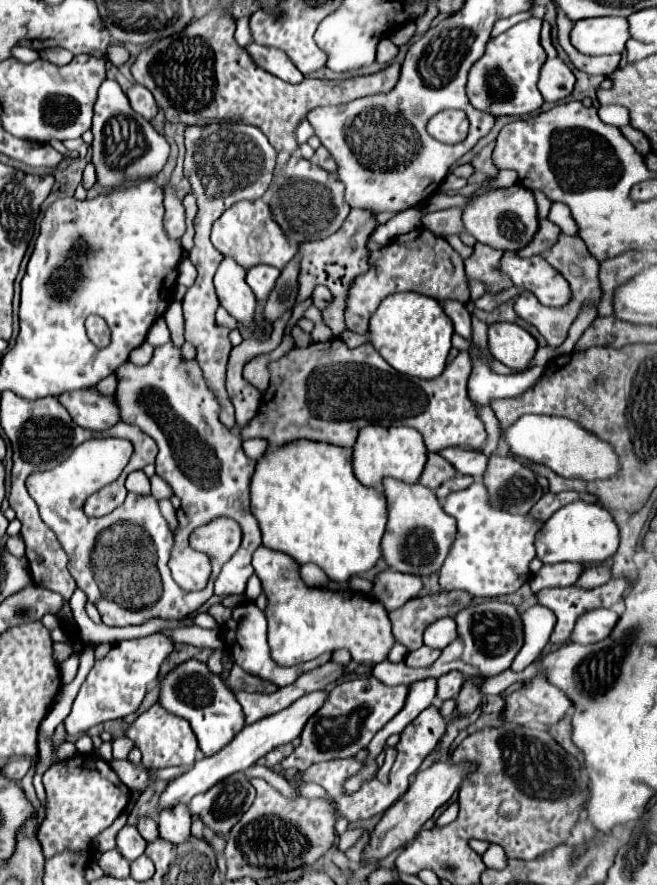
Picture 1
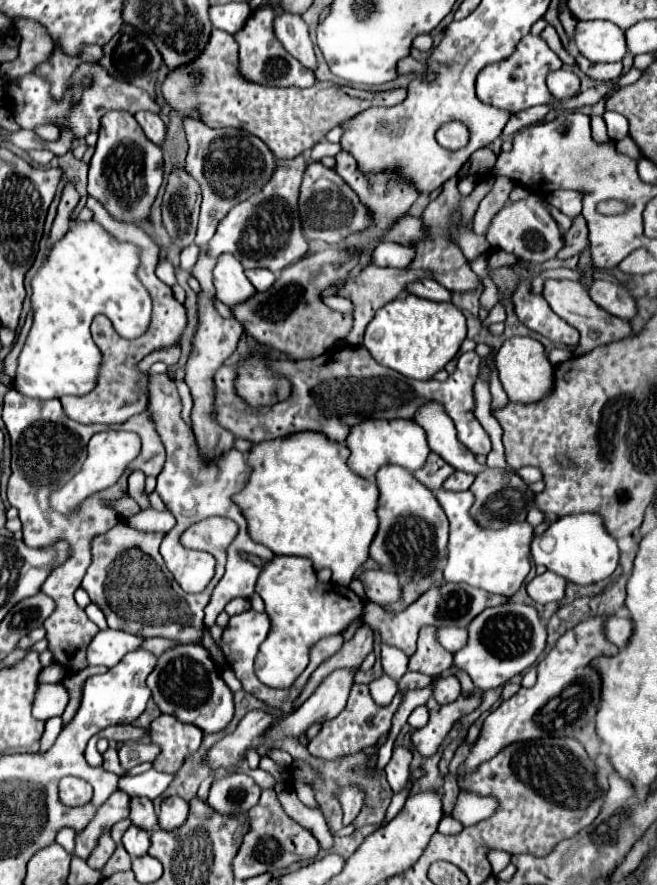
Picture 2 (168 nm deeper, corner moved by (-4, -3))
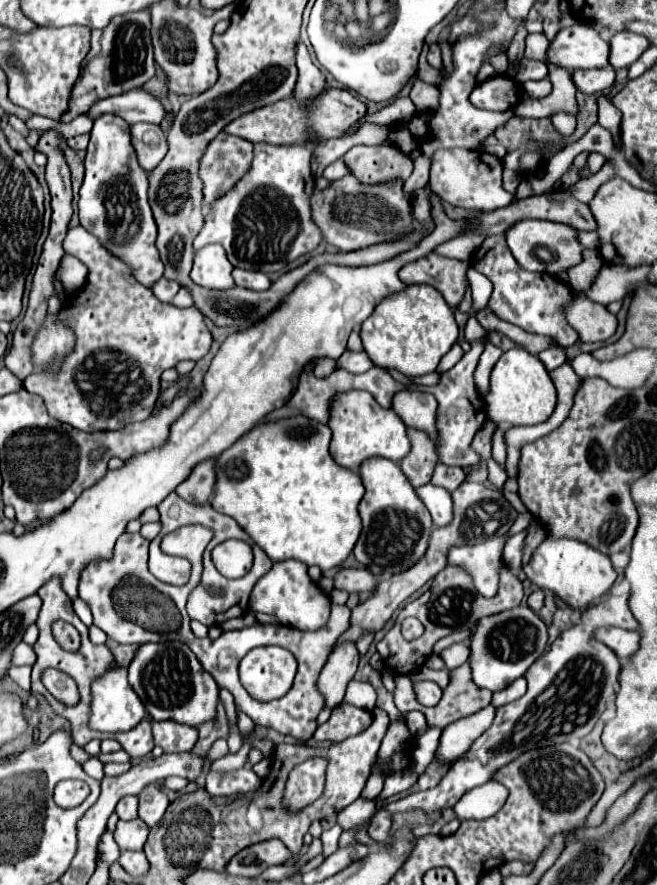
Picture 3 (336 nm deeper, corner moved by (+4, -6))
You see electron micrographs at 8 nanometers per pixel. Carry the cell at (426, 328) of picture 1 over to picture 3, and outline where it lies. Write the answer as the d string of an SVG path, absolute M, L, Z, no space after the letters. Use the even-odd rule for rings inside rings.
M409 285L403 293L381 301L361 325L361 341L369 359L383 369L395 369L407 377L435 373L441 357L459 337L451 307L429 285Z

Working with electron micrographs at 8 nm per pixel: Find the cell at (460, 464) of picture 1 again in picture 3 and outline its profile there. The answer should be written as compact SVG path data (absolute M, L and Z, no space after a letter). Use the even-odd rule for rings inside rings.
M405 389L393 397L393 411L403 419L407 427L427 433L433 445L437 445L437 399L431 393Z

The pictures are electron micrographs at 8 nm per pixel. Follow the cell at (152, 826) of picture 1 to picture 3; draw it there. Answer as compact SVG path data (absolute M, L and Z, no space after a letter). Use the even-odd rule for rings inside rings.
M123 797L119 803L117 803L117 809L115 813L119 815L121 821L133 821L137 819L137 797Z

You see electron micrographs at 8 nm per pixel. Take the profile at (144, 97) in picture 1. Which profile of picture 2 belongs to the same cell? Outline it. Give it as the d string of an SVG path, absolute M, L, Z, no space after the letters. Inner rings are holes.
M137 112L135 120L139 122L139 126L143 128L145 136L147 136L153 144L163 146L165 136L167 136L167 128L165 128L163 120L161 120L157 114L153 114L153 112Z

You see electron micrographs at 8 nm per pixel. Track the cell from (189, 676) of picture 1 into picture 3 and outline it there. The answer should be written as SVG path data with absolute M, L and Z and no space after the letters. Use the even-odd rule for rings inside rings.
M181 641L141 645L129 665L129 683L155 721L173 719L189 727L199 727L217 717L219 685Z

